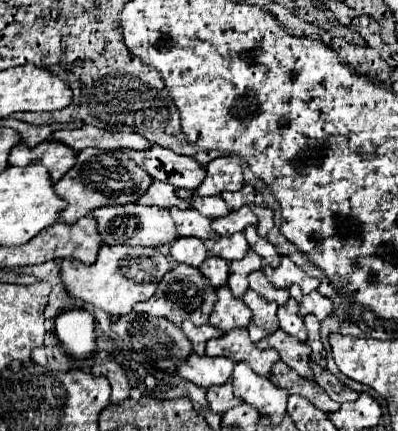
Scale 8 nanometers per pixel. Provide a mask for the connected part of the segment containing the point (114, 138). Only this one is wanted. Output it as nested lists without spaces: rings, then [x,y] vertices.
[[[83,125],[73,131],[55,131],[53,141],[59,141],[75,151],[95,147],[95,149],[147,149],[149,141],[135,133],[111,133],[93,125]]]

